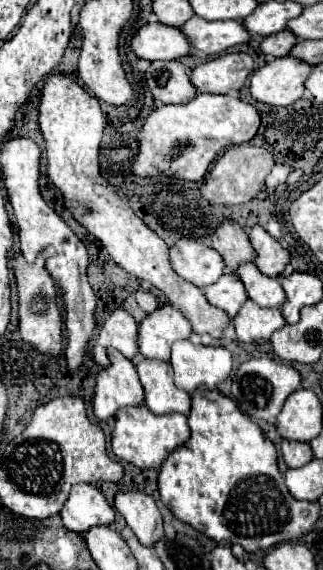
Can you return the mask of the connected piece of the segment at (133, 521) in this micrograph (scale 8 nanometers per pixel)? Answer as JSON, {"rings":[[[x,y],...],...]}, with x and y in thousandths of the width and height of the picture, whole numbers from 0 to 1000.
{"rings":[[[362,863],[350,884],[443,958],[474,958],[474,951],[505,940],[498,898],[461,867]]]}

